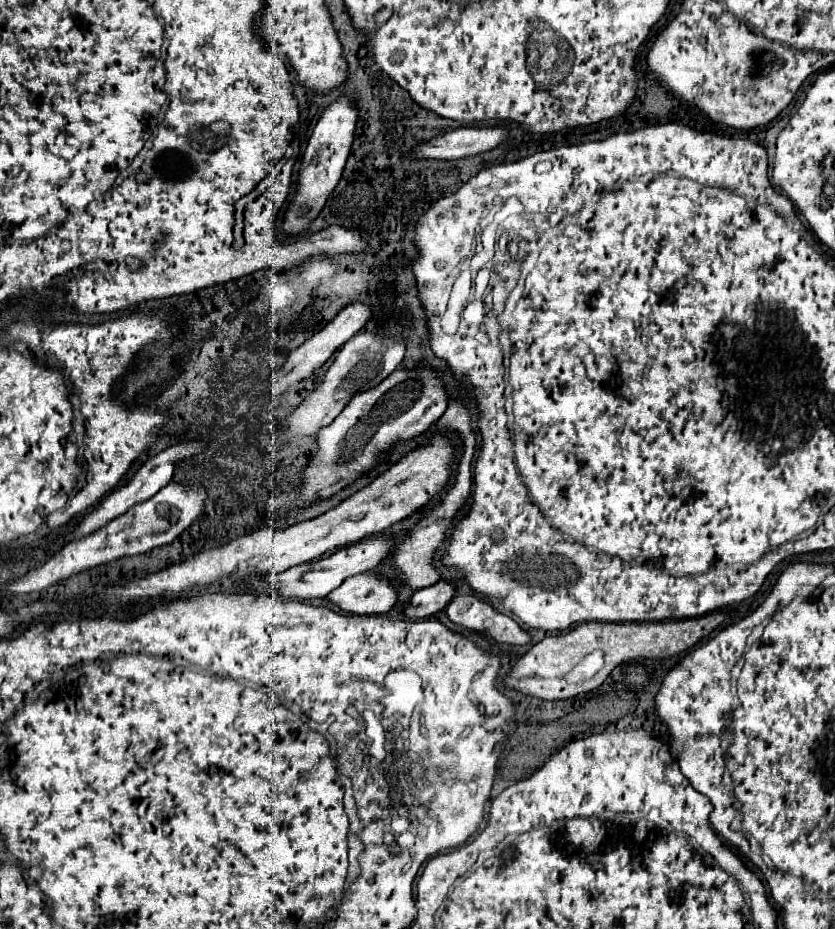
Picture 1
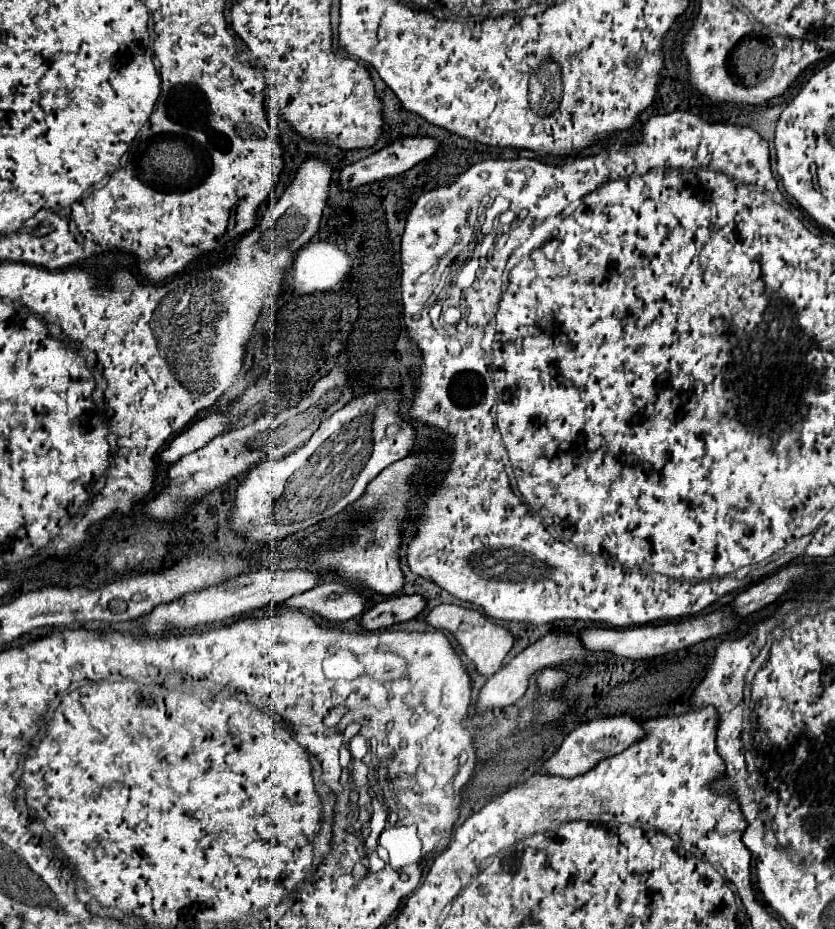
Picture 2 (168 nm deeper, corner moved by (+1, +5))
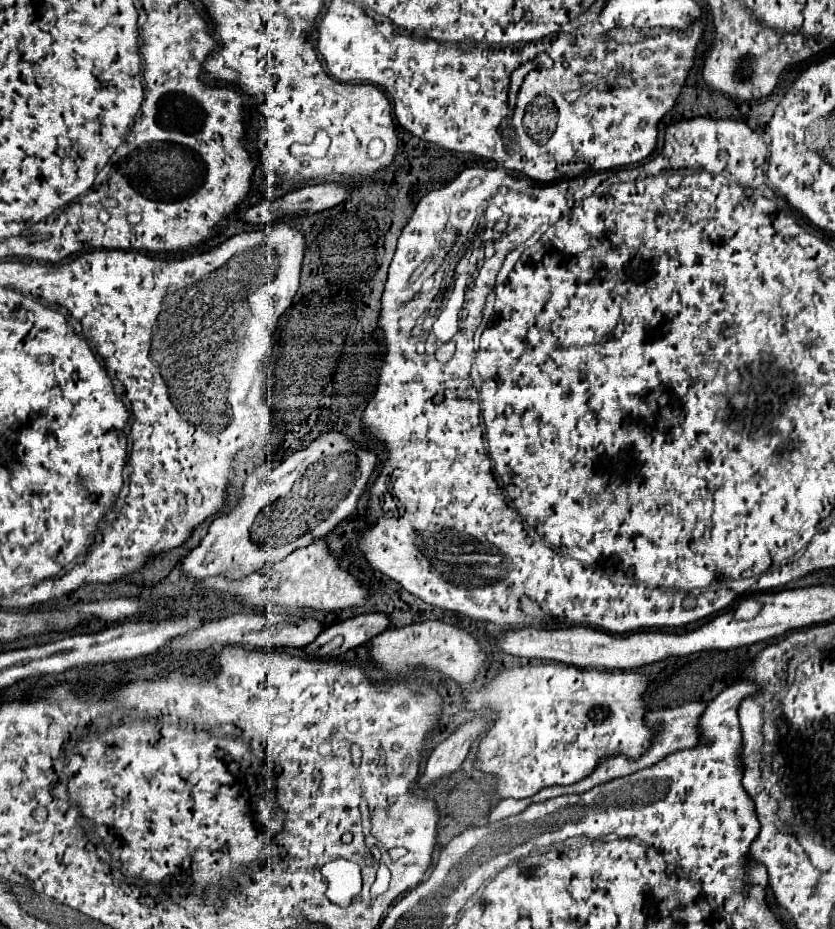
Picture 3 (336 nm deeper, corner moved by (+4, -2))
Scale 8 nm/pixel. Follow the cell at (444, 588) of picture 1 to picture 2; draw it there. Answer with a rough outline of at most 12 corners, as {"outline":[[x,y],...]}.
{"outline":[[419,594],[393,596],[361,614],[369,632],[415,618],[425,608]]}

